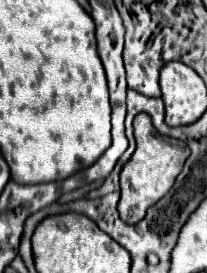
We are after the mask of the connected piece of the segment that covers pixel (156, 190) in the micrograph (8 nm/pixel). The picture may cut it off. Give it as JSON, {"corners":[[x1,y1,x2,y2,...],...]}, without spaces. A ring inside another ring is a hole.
{"corners":[[144,112,134,118,134,138,136,138,136,150,120,172,122,196,120,196,118,210,120,210,120,218,128,224,140,222,146,216,146,210,152,208,172,188,176,176,180,174,190,154,186,144,170,138,166,140,164,136,156,134,156,128,152,126,150,116]]}

